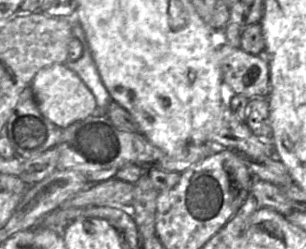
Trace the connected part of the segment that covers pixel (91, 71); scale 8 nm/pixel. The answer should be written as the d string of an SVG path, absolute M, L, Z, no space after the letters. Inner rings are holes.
M76 22L72 25L72 34L82 45L81 56L75 61L66 61L64 65L72 70L86 85L95 98L97 114L103 115L112 102L112 99L105 89L98 70L95 66L91 52L86 41L83 29Z

